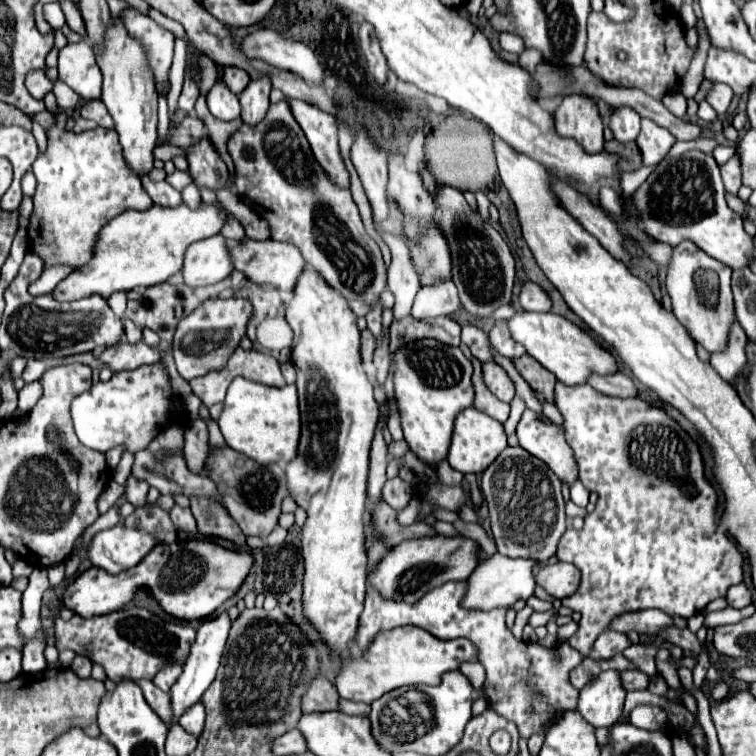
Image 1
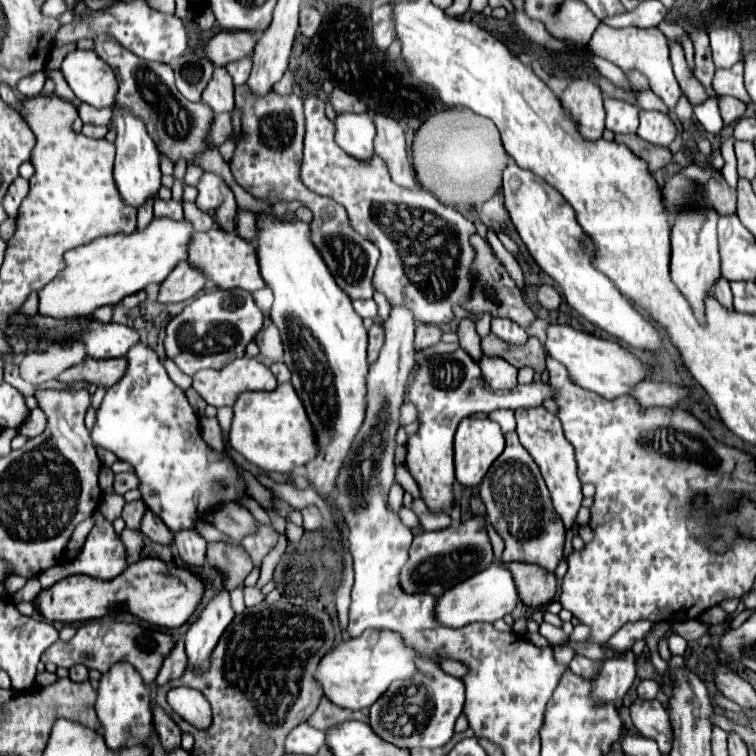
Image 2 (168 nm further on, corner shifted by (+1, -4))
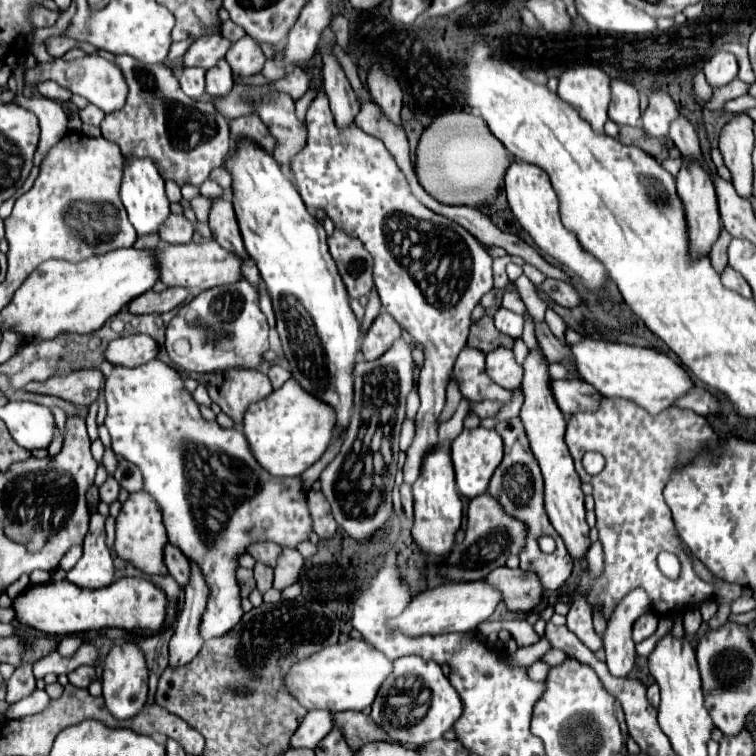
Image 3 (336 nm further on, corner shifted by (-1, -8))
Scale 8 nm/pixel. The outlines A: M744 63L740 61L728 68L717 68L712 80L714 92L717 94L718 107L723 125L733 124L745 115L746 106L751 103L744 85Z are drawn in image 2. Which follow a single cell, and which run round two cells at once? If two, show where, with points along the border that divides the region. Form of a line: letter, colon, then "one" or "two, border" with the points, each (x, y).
A: two, border (717, 97), (730, 95), (740, 99), (746, 105)

